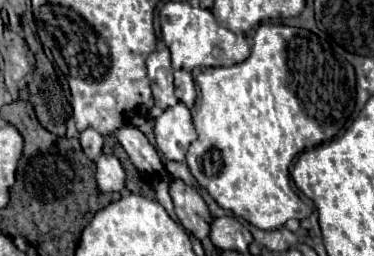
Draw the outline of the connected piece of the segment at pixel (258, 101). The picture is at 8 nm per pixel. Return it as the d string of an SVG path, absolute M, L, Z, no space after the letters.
M266 22L256 29L253 42L252 53L244 63L238 63L238 65L232 65L232 67L208 67L208 69L194 71L194 83L196 83L198 99L192 107L192 119L194 119L194 125L196 125L196 131L198 131L198 139L190 145L186 161L188 161L188 167L194 175L194 179L198 181L198 185L204 187L210 193L210 197L222 209L232 211L236 217L246 219L250 225L254 225L258 229L270 231L270 229L282 227L288 219L300 219L302 221L302 219L310 217L310 213L312 213L310 207L290 187L288 167L290 167L292 159L300 154L300 151L334 139L346 127L346 123L350 121L350 115L354 111L354 101L356 101L356 75L354 75L354 67L348 63L346 57L342 57L342 55L340 55L340 59L338 57L328 57L324 47L320 45L320 39L308 29L296 29L296 27L288 27L288 25L272 25L272 23Z

